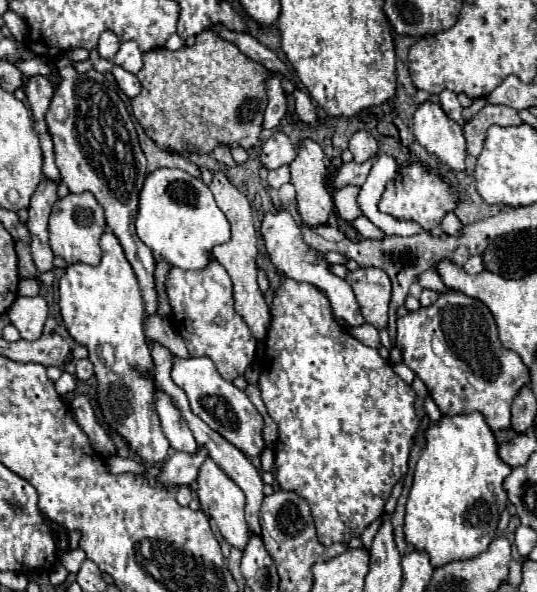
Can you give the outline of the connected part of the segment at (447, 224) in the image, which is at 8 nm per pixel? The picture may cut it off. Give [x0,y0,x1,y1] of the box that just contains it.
[441,212,461,236]

